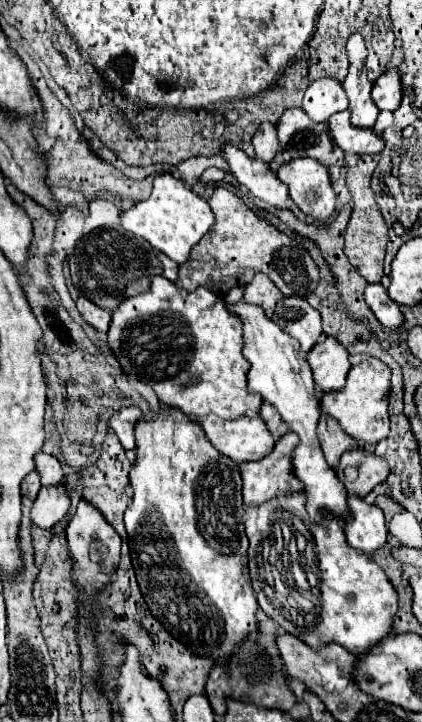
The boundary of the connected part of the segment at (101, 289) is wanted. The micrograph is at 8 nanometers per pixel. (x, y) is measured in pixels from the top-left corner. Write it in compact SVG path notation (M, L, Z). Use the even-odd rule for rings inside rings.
M119 224L103 226L85 234L69 256L69 268L73 284L81 296L109 312L117 308L121 300L145 292L151 284L151 278L163 272L161 262L155 256L155 248L139 236L125 232ZM133 264L137 264L137 268Z

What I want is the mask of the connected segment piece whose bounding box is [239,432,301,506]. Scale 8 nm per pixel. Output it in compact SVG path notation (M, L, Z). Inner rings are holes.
M291 432L277 440L271 454L255 460L243 462L239 466L243 478L243 502L245 504L265 504L277 496L291 496L301 492L301 484L293 480L289 472L289 452L297 446L297 436Z

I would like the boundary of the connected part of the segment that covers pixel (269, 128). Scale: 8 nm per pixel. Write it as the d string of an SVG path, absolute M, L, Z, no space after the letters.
M263 122L255 136L253 136L253 148L255 148L255 156L261 158L263 162L271 162L279 150L279 140L277 140L277 130L273 124Z

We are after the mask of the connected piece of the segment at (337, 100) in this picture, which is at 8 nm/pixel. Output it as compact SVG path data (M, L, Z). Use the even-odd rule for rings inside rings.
M319 78L307 90L303 98L303 110L315 122L327 122L331 114L347 110L347 96L341 82L335 78Z

